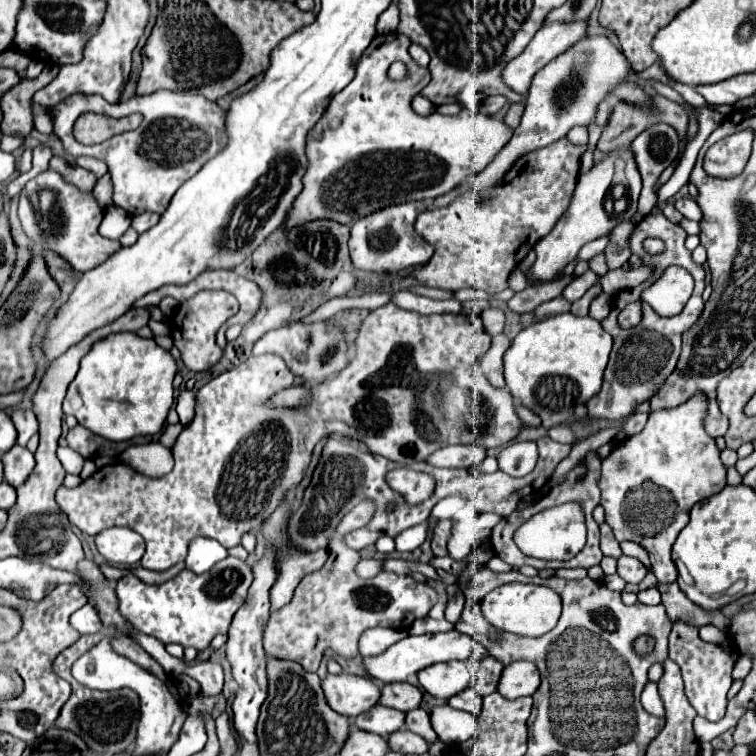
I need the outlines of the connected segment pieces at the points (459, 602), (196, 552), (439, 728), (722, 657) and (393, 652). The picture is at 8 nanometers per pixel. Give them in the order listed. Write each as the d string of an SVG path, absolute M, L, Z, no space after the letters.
M459 591L453 597L450 597L447 608L445 610L445 618L453 624L459 620L465 603L465 597Z
M196 537L188 547L188 569L192 569L196 575L202 575L224 557L228 557L228 551L218 541Z
M442 705L432 709L430 721L438 739L446 745L466 743L476 735L476 719L470 713L452 709L450 705Z
M674 621L670 633L670 659L682 669L682 679L686 685L688 701L694 705L700 717L708 721L718 721L726 713L726 695L732 685L732 659L716 643L706 643L698 635L698 627L684 621Z
M452 629L446 633L434 633L434 635L408 635L408 637L400 639L398 643L394 643L392 647L388 647L388 651L384 651L382 655L364 659L364 667L366 667L370 677L380 679L384 683L394 683L394 681L406 681L408 675L418 673L434 663L468 659L470 655L474 655L480 661L486 655L486 649L482 645L478 645L476 641L472 641L472 637Z

